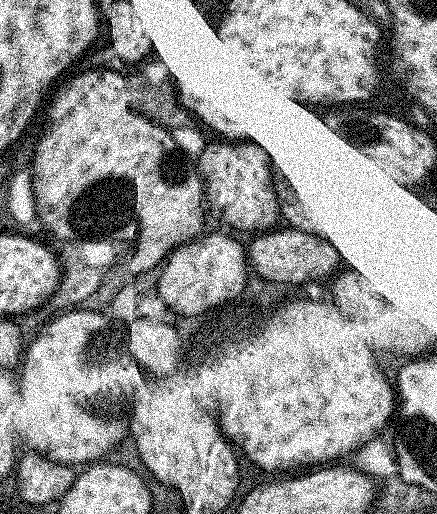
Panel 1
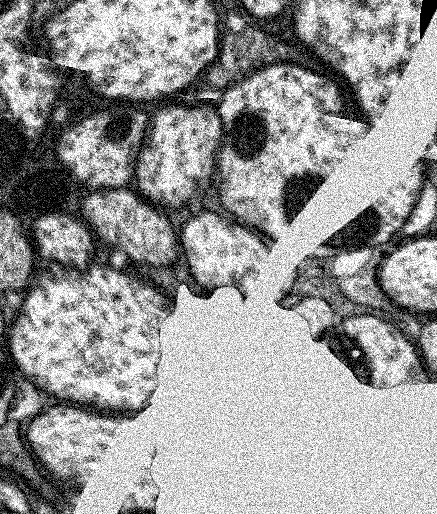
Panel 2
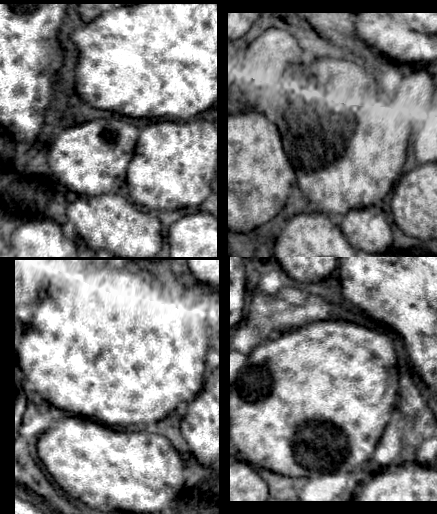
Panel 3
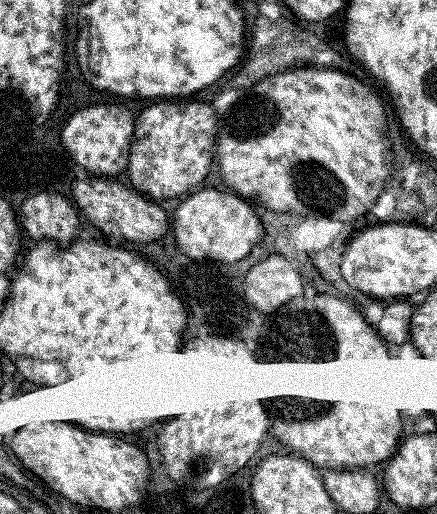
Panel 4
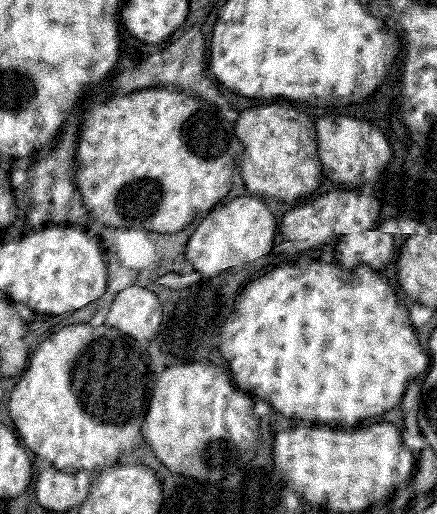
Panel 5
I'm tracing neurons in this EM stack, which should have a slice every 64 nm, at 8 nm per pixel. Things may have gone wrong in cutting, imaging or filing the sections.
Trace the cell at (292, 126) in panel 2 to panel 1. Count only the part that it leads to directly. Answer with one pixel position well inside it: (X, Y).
(115, 163)

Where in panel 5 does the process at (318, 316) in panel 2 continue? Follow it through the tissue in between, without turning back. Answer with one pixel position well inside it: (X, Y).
(135, 312)

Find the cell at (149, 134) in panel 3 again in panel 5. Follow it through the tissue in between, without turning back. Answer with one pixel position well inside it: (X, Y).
(280, 159)

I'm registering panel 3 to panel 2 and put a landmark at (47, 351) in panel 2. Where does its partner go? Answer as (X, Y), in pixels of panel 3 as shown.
(58, 364)

